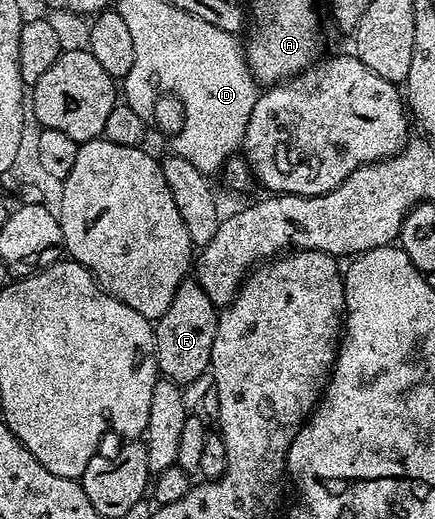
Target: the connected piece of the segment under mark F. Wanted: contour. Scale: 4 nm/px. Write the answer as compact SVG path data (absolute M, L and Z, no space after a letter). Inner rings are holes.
M187 279L176 287L168 311L154 326L154 354L158 360L159 374L165 380L174 381L183 387L189 387L193 381L207 376L212 359L212 339L216 339L216 323L219 306L216 306L204 295L196 279Z

